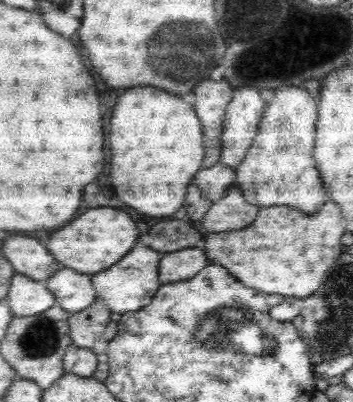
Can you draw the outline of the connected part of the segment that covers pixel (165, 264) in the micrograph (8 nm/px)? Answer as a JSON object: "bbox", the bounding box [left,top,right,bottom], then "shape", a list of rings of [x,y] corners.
{"bbox":[158,247,209,284],"shape":[[[202,247],[167,253],[163,253],[158,267],[158,277],[162,284],[189,280],[209,264]]]}

